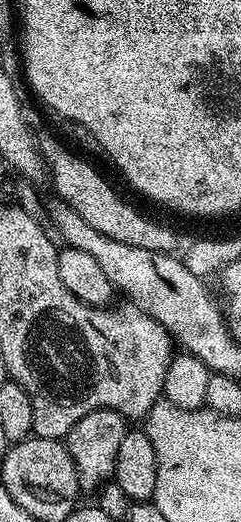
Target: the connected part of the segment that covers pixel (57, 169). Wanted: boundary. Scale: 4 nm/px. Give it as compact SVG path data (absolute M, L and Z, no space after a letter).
M47 137L38 142L39 152L43 154L46 172L51 173L51 181L55 184L58 200L64 201L85 223L90 223L101 235L109 235L109 239L117 239L117 243L129 243L133 247L145 247L145 251L161 251L174 254L179 241L175 233L167 225L138 213L89 162L75 153L70 153L65 146L53 138Z

